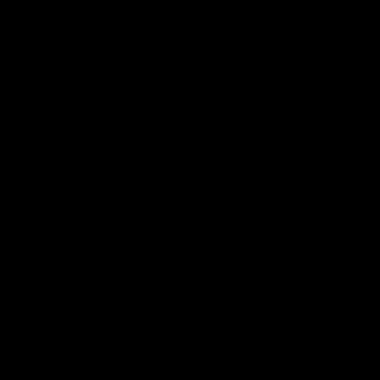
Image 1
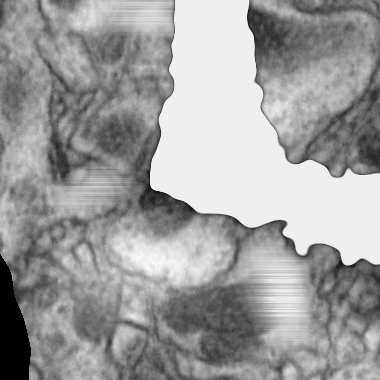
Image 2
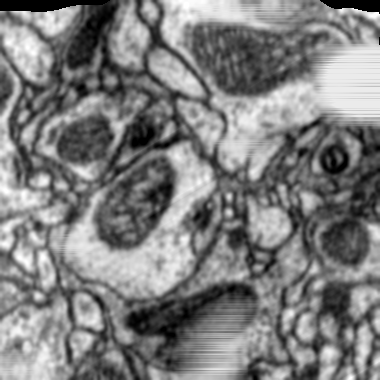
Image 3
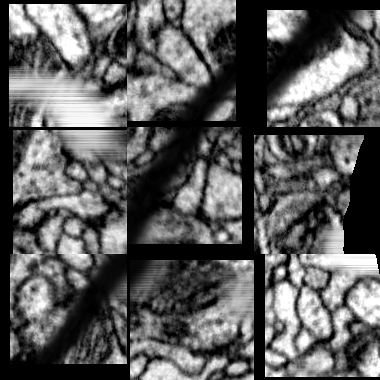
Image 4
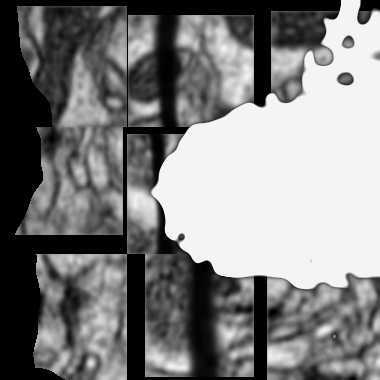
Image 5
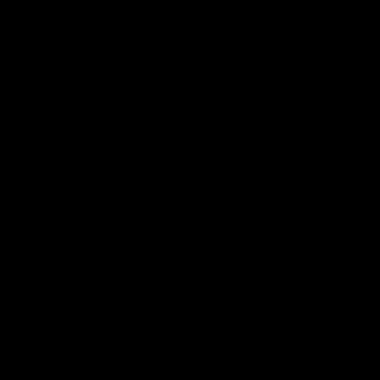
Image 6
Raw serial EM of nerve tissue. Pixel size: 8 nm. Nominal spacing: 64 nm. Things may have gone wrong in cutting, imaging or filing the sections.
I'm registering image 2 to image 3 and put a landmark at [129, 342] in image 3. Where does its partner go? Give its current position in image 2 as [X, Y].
[170, 334]

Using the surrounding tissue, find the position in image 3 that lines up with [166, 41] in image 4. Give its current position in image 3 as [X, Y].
[146, 48]

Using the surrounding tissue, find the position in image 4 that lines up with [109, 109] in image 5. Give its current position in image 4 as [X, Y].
[70, 177]

